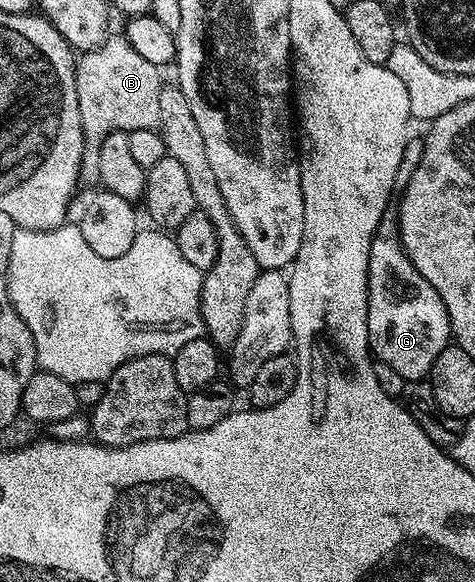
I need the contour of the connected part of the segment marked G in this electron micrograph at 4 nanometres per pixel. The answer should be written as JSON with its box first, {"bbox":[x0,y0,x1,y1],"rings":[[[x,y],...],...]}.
{"bbox":[367,233,451,381],"rings":[[[378,233],[369,254],[369,308],[367,329],[372,354],[407,381],[421,381],[435,365],[435,357],[450,346],[451,332],[447,309],[439,293],[415,269],[396,234]]]}

